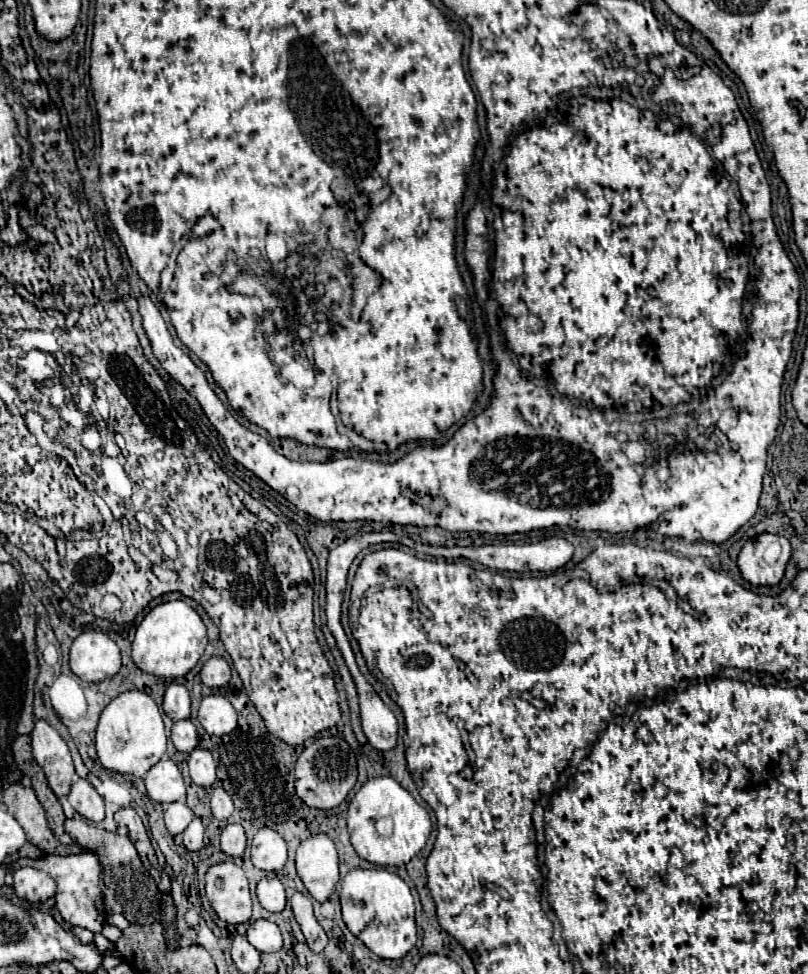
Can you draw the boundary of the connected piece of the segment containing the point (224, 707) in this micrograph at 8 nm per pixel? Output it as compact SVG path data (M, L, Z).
M211 694L201 700L199 722L213 736L225 736L237 726L237 712L221 694Z

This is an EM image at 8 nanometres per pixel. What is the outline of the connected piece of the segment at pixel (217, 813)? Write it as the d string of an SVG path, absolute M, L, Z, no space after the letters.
M215 788L211 794L211 812L217 820L227 820L233 814L233 800L223 788Z

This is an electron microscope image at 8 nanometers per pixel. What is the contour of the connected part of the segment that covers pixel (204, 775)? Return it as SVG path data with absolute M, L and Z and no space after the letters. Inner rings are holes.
M195 748L189 754L189 776L197 786L209 788L215 782L215 760L211 752Z

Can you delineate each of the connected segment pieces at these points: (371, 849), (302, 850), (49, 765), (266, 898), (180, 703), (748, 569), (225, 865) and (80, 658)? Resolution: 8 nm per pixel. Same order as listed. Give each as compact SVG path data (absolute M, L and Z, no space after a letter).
M381 776L367 780L349 802L347 830L351 834L353 848L361 858L379 866L401 866L425 846L431 834L431 820L427 810L419 806L397 780Z
M317 834L303 840L297 848L295 864L307 892L321 904L329 900L339 882L339 860L331 838Z
M37 720L31 732L31 746L37 764L47 776L49 788L55 792L57 798L67 796L75 776L75 768L65 740L51 724L47 724L45 720Z
M273 874L261 878L257 884L257 898L265 910L281 912L285 908L285 888L281 880Z
M169 684L163 696L163 710L165 714L177 722L189 718L189 708L191 708L191 698L185 686L181 684Z
M763 532L743 544L737 566L753 586L773 586L781 582L789 558L791 546L787 538Z
M227 860L207 870L205 890L211 908L227 924L249 922L251 916L251 894L247 876L241 866Z
M87 630L71 644L69 668L85 682L103 682L121 668L119 646L107 634Z

